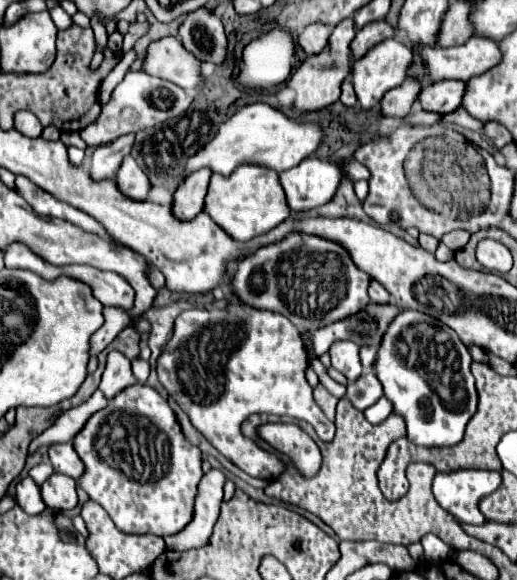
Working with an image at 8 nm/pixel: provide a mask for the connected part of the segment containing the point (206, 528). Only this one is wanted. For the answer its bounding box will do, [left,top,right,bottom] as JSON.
[165,469,225,551]

